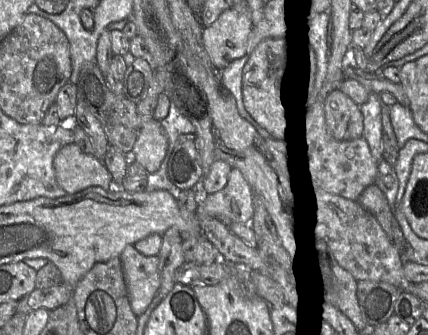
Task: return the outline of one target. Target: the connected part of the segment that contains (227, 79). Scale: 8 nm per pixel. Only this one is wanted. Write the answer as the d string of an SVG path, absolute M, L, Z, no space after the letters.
M249 55L238 58L232 61L227 67L219 71L219 78L222 87L224 87L228 92L230 92L236 101L236 106L238 113L241 117L251 123L257 132L264 138L272 138L268 131L252 118L252 116L247 112L244 107L242 99L242 70L249 58Z

